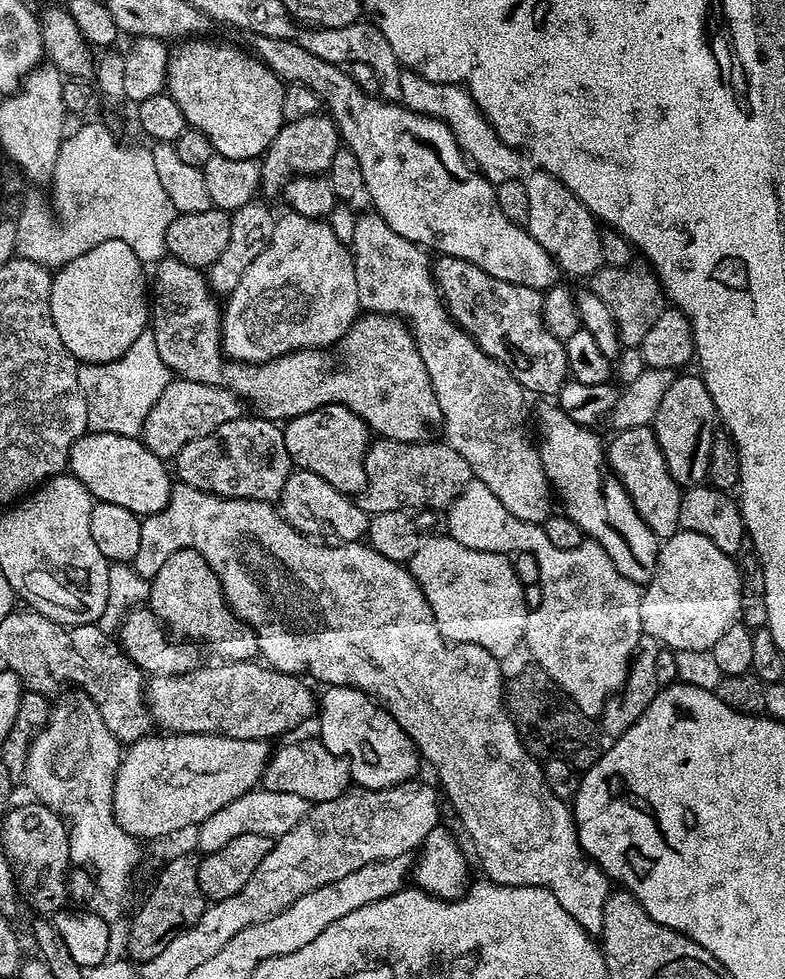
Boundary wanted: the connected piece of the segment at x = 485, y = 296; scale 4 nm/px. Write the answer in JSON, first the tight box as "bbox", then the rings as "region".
{"bbox":[432,254,570,398],"region":[[[443,254],[435,257],[432,276],[436,279],[436,289],[452,321],[466,334],[470,334],[481,350],[508,367],[525,393],[537,392],[540,396],[548,396],[544,398],[552,398],[559,393],[570,376],[567,350],[565,341],[554,338],[554,334],[550,334],[544,325],[541,289],[502,282],[502,278],[486,274],[486,270],[462,258]]]}

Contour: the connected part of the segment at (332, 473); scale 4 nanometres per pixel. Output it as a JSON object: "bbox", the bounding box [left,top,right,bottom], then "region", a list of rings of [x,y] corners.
{"bbox":[283,404,370,492],"region":[[[327,404],[313,412],[298,414],[283,425],[283,430],[286,454],[290,454],[297,469],[313,471],[340,492],[363,492],[366,486],[364,456],[368,452],[370,429],[354,410],[341,404]]]}

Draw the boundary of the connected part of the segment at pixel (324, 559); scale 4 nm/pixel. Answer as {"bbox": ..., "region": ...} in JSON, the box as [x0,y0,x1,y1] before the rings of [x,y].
{"bbox":[130,482,610,938],"region":[[[179,482],[173,483],[172,493],[170,498],[166,502],[166,506],[162,510],[158,510],[153,516],[145,516],[140,522],[141,538],[138,541],[138,552],[135,557],[130,561],[135,572],[139,574],[142,578],[146,578],[151,581],[154,574],[158,574],[158,570],[162,570],[162,562],[166,562],[166,558],[170,558],[170,554],[174,554],[178,550],[186,550],[187,548],[192,548],[198,554],[202,554],[202,558],[206,558],[206,562],[210,566],[210,570],[214,570],[214,574],[218,578],[218,582],[222,586],[222,594],[226,598],[228,603],[228,608],[236,617],[238,617],[242,622],[246,622],[254,630],[254,634],[258,638],[258,646],[260,647],[260,656],[262,657],[263,663],[269,668],[277,668],[280,672],[291,672],[293,674],[305,674],[304,672],[309,672],[316,680],[321,680],[321,685],[324,686],[346,686],[347,688],[357,688],[362,690],[367,696],[372,697],[377,704],[381,704],[384,709],[386,709],[391,716],[395,718],[398,722],[398,726],[402,726],[402,730],[406,730],[406,734],[414,742],[417,752],[420,753],[421,757],[425,761],[428,760],[432,763],[432,768],[436,771],[436,776],[440,779],[439,787],[442,789],[444,787],[443,795],[446,797],[448,795],[448,800],[452,803],[452,808],[456,811],[456,816],[460,819],[460,824],[462,827],[468,831],[468,836],[472,839],[472,844],[476,847],[476,852],[480,855],[480,860],[484,863],[484,873],[483,875],[487,879],[491,880],[494,884],[501,884],[502,886],[538,886],[539,888],[548,888],[554,894],[554,898],[558,898],[558,902],[562,902],[562,910],[566,910],[566,914],[570,914],[570,918],[574,918],[574,922],[578,922],[578,926],[582,926],[586,931],[588,931],[589,936],[596,938],[599,937],[600,931],[602,930],[602,912],[606,910],[606,898],[610,895],[610,881],[608,875],[604,873],[599,866],[593,862],[590,857],[582,850],[582,846],[578,842],[578,834],[576,833],[576,822],[572,818],[572,809],[563,800],[559,800],[553,792],[548,789],[546,782],[544,781],[544,769],[542,767],[541,761],[537,760],[535,756],[530,755],[526,749],[524,749],[524,743],[520,741],[520,736],[516,732],[516,724],[512,721],[512,717],[508,715],[508,709],[504,707],[504,689],[506,687],[506,676],[500,673],[501,661],[494,655],[490,654],[490,650],[482,650],[482,646],[477,644],[453,644],[445,638],[442,633],[438,630],[438,622],[434,618],[434,610],[430,610],[430,602],[426,602],[426,594],[422,594],[422,586],[418,586],[418,582],[412,577],[411,572],[408,571],[407,567],[401,561],[391,560],[386,558],[382,554],[378,554],[378,550],[374,550],[372,545],[367,542],[353,542],[353,543],[337,543],[335,546],[337,548],[323,548],[320,544],[311,544],[313,542],[305,533],[295,530],[291,525],[284,520],[280,512],[277,511],[275,507],[269,501],[266,500],[243,500],[242,498],[230,498],[229,496],[215,496],[210,494],[206,490],[198,490],[194,486],[189,484],[182,484]]]}

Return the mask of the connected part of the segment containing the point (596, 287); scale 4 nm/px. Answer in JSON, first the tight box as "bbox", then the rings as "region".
{"bbox":[590,262,666,348],"region":[[[632,262],[624,268],[601,266],[590,278],[590,291],[598,294],[606,306],[610,306],[610,314],[614,314],[614,322],[618,326],[621,345],[625,348],[639,348],[642,338],[646,338],[650,326],[658,322],[658,314],[662,314],[666,307],[660,279],[647,263],[639,263]]]}

